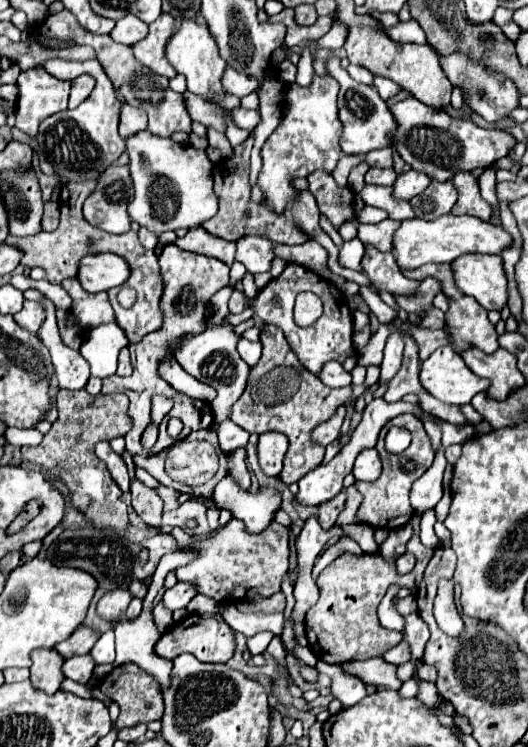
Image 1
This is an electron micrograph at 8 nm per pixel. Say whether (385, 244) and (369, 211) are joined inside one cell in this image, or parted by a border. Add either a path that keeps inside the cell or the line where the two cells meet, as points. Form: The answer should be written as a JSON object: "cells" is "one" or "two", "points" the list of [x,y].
{"cells":"two","points":[[358,223],[378,224],[378,222],[382,222],[382,220],[385,220],[389,217]]}

